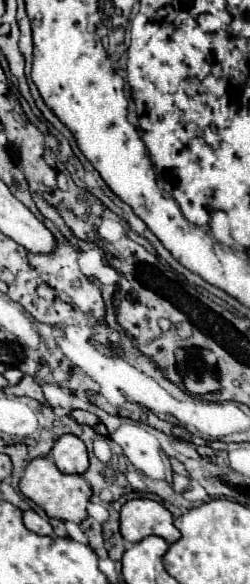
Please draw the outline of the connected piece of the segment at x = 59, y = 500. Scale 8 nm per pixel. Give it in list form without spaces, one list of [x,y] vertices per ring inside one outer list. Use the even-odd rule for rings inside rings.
[[[42,456],[42,458],[34,458],[28,466],[26,472],[20,480],[20,492],[32,500],[36,506],[40,506],[50,518],[58,518],[58,520],[72,520],[76,524],[80,524],[82,520],[86,520],[86,504],[92,496],[92,490],[88,486],[88,482],[80,476],[80,474],[62,474],[56,464],[52,462],[50,456]]]

